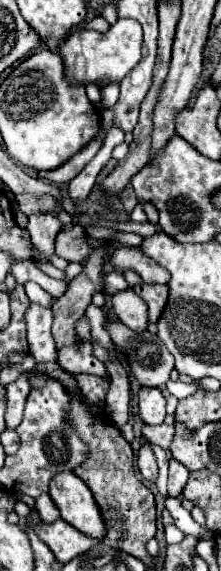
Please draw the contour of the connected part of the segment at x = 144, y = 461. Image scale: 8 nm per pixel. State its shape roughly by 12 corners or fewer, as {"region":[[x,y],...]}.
{"region":[[149,445],[141,447],[137,467],[143,479],[157,479],[157,461]]}

